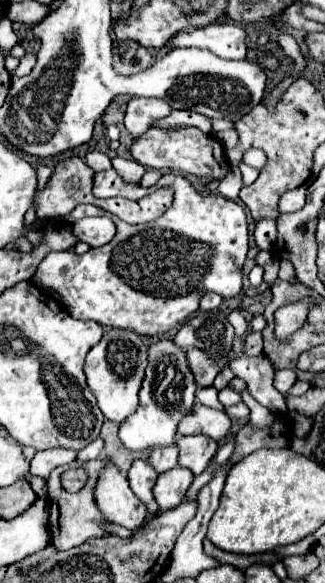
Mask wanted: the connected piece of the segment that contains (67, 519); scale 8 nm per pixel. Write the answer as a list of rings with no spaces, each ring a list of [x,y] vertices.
[[[100,457],[100,459],[92,459],[92,461],[86,461],[86,463],[74,463],[74,467],[84,467],[88,471],[88,483],[84,485],[82,491],[78,493],[68,493],[62,489],[60,485],[60,475],[64,471],[64,467],[56,467],[50,477],[46,479],[48,483],[48,501],[50,501],[50,507],[52,507],[52,515],[50,515],[50,533],[52,533],[52,545],[58,549],[58,551],[66,551],[66,549],[72,549],[76,545],[82,545],[86,543],[88,539],[96,539],[96,537],[110,537],[112,533],[104,529],[104,523],[108,523],[102,515],[100,515],[100,509],[96,507],[96,501],[94,501],[94,487],[96,487],[96,475],[100,475],[100,471],[108,465],[108,459]]]

